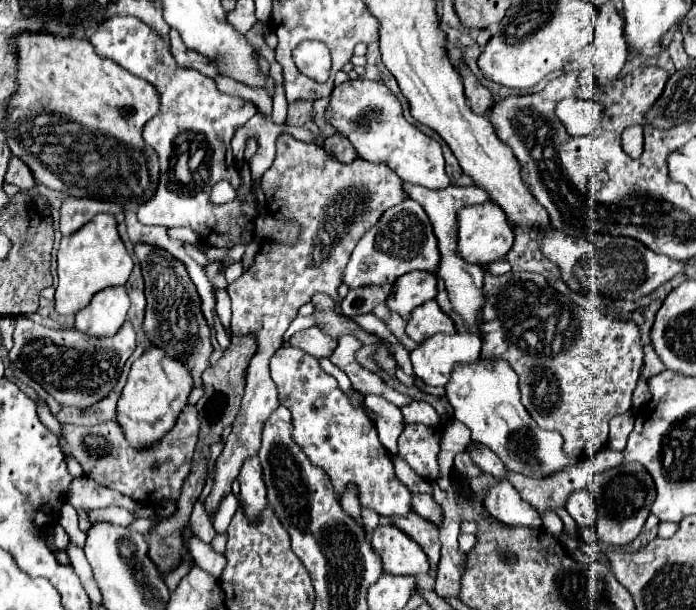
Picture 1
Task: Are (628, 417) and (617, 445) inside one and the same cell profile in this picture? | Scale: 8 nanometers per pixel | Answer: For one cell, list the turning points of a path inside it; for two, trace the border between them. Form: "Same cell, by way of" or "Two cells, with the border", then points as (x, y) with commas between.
Same cell, by way of (619, 443)

